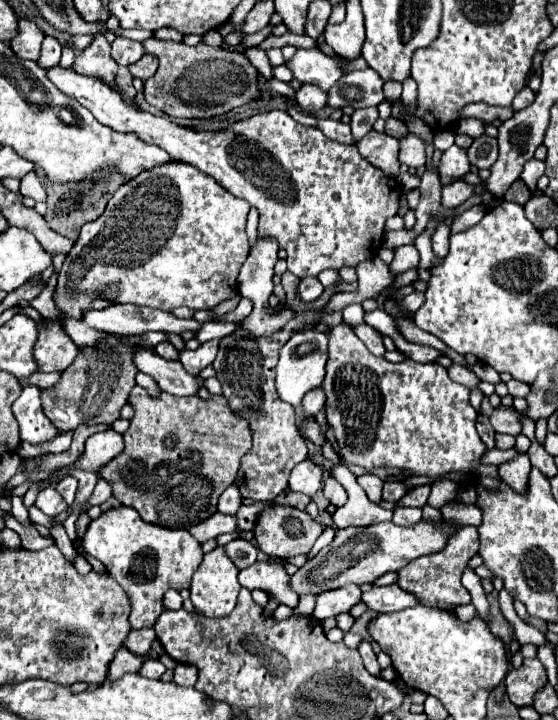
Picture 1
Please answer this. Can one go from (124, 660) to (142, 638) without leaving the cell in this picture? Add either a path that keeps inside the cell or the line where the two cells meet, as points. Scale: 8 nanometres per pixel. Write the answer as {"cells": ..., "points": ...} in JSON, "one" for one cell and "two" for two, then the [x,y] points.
{"cells":"two","points":[[125,643],[127,644],[127,647],[131,652],[134,652],[134,654],[138,654],[139,656],[148,656],[148,652],[151,651]]}

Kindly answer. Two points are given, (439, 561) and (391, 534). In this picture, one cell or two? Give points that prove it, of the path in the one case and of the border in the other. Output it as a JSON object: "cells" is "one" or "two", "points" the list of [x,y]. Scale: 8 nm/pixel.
{"cells":"two","points":[[398,571],[408,567],[412,560],[416,560],[420,556],[427,556],[443,550],[448,538],[457,530],[458,526]]}

